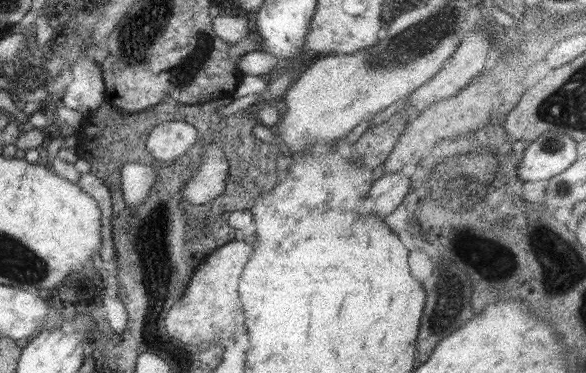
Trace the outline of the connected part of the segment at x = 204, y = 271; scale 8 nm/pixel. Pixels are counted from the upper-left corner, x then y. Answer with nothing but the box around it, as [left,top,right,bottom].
[164,240,253,346]

